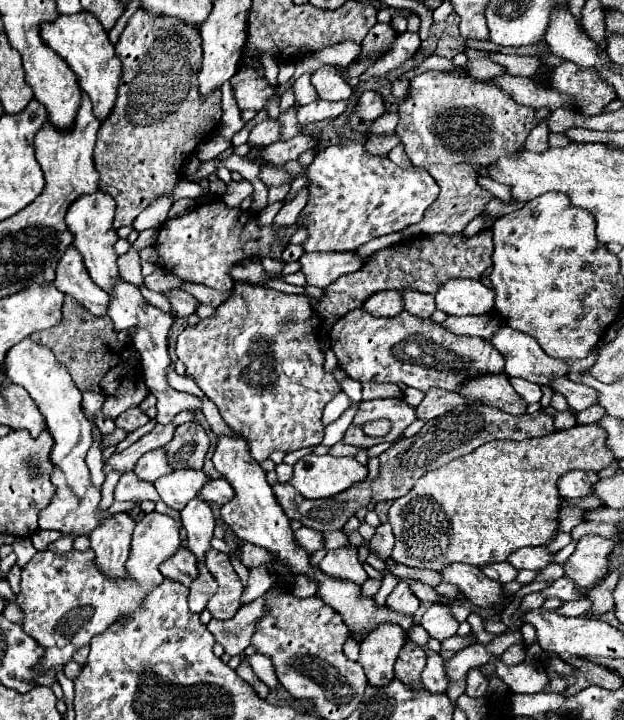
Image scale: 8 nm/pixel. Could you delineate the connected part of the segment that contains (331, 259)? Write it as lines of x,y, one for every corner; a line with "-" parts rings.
309,252
301,256
301,270
307,284
327,288
339,276
357,272
367,260
357,252

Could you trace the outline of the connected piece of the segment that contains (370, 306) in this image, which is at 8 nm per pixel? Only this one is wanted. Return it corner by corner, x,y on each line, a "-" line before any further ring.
383,290
373,294
365,304
363,310
371,312
373,316
397,316
403,312
403,298
397,290

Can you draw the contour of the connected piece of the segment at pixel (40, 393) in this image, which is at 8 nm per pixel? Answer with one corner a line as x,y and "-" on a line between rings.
23,340
7,352
5,368
9,380
17,386
23,386
29,392
29,396
33,398
33,402
37,404
39,412
47,422
47,430
51,432
51,438
55,440
51,448
51,464
53,464
51,482
55,486
55,496
51,504
43,508
43,512
39,512
39,528
57,530
63,536
73,536
73,538
89,536
89,532
93,532
101,520
107,520
119,512
139,505
139,503
126,501
113,502
107,510
99,508
101,492
91,484
89,468
85,464
87,450
93,444
93,436
91,436
93,424
85,418
81,410
79,388
71,380
67,368
55,360
55,354
47,346
41,346
33,340

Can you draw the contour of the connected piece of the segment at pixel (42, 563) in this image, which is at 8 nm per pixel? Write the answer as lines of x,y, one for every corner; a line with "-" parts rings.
159,512
145,514
133,532
131,554
125,564
129,578
119,582
105,578
95,568
95,554
91,550
71,550
67,554
53,554
45,550
33,556
21,572
21,594
15,602
23,606
25,612
23,630
29,636
35,636
35,640
45,648
39,670
67,664
75,650
87,646
95,634
105,632
115,620
131,614
141,604
145,594
163,582
159,564
181,548
179,526
181,522
171,516

